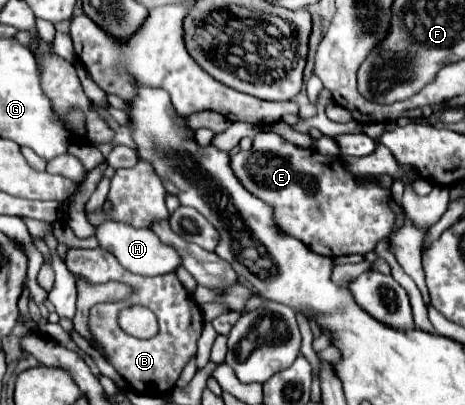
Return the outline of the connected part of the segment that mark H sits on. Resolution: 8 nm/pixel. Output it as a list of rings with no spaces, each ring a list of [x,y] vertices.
[[[103,221],[101,225],[95,227],[95,237],[99,241],[99,245],[103,249],[107,249],[109,253],[113,253],[117,257],[117,261],[131,273],[137,275],[161,275],[161,273],[169,273],[175,271],[181,265],[181,259],[177,255],[177,251],[165,243],[161,243],[161,239],[149,231],[149,229],[137,229],[133,225],[127,225],[123,221]]]

